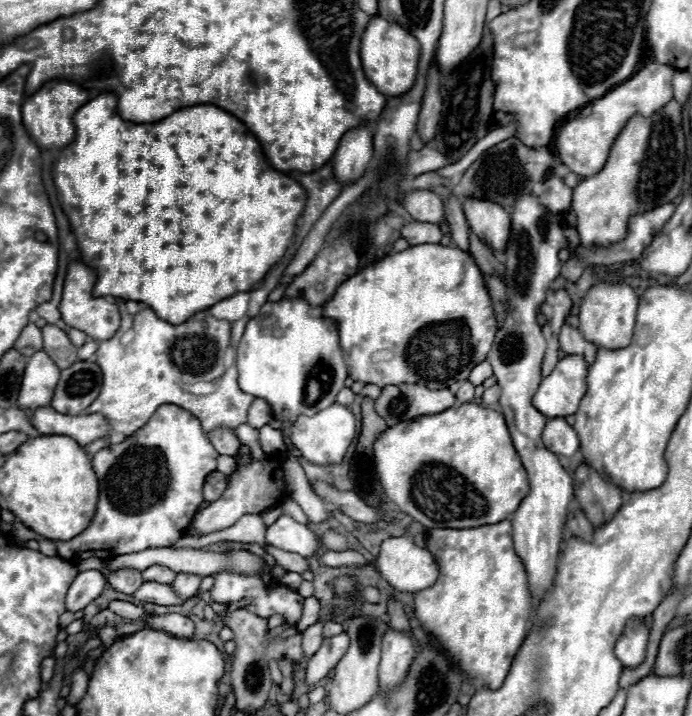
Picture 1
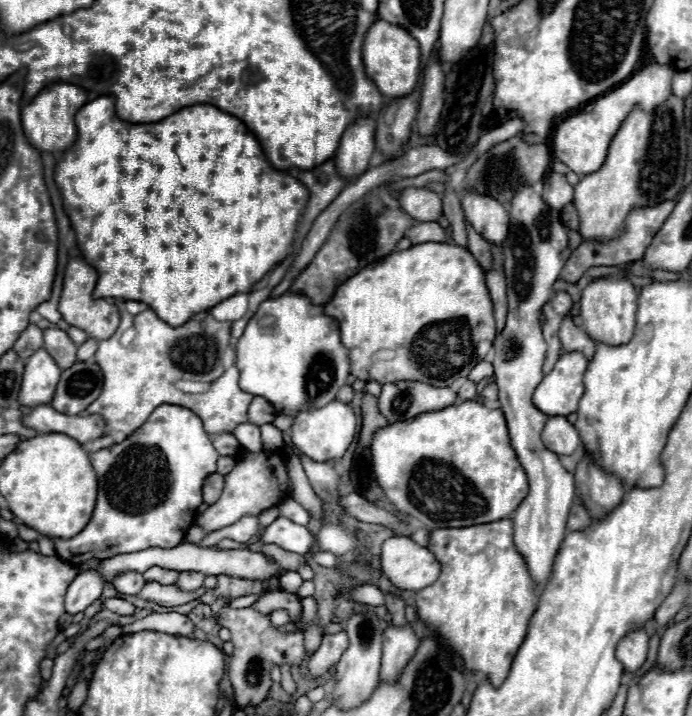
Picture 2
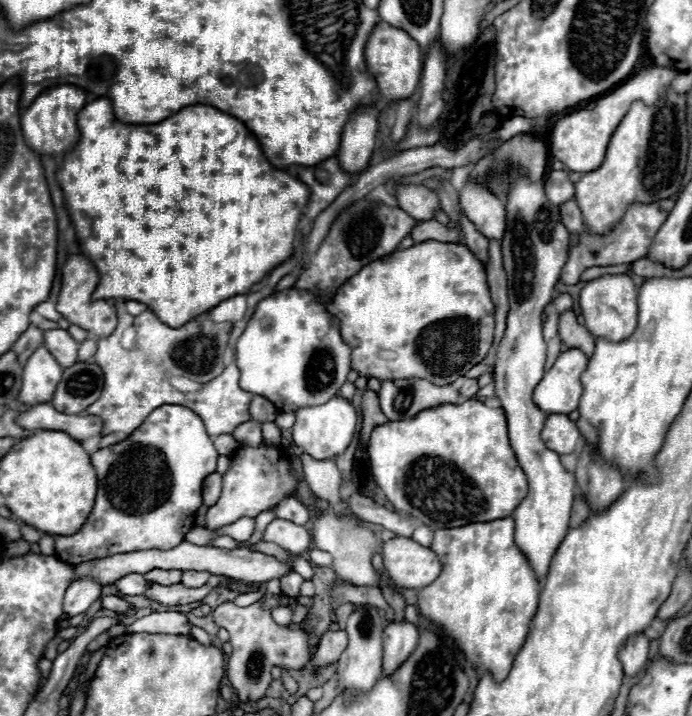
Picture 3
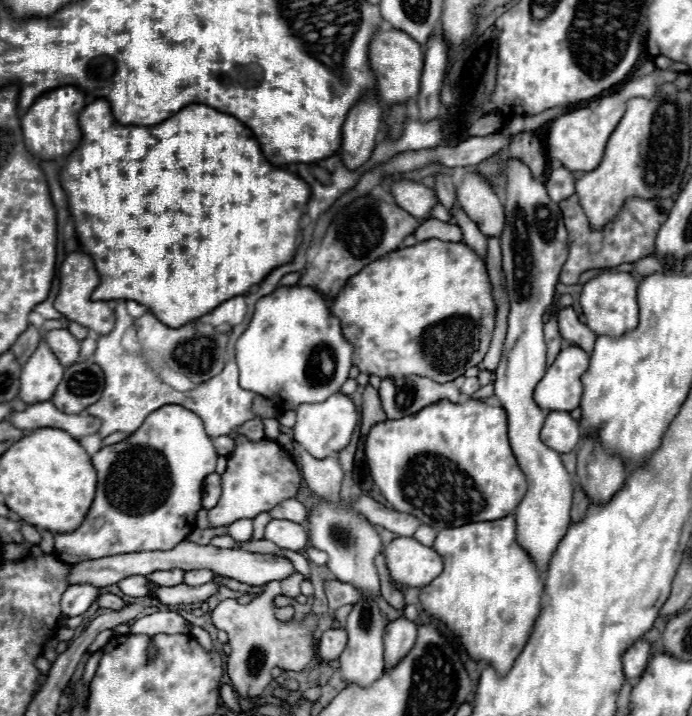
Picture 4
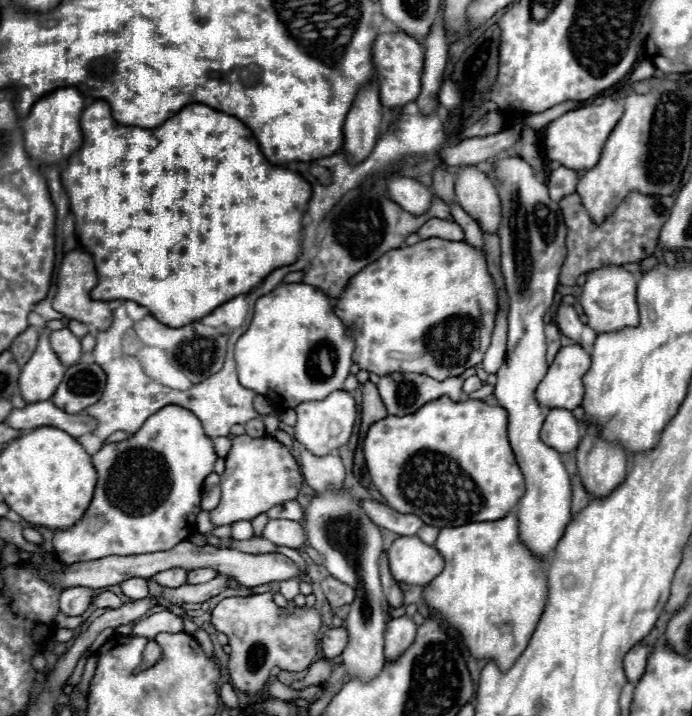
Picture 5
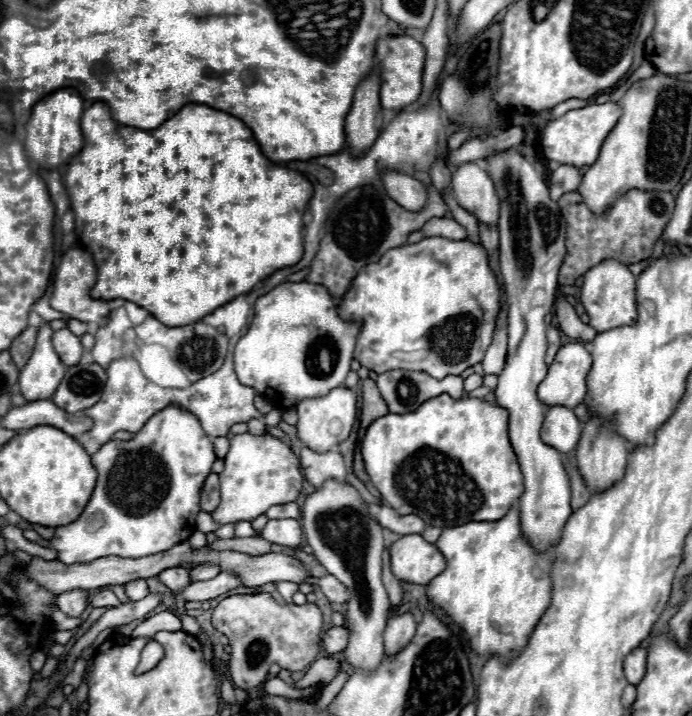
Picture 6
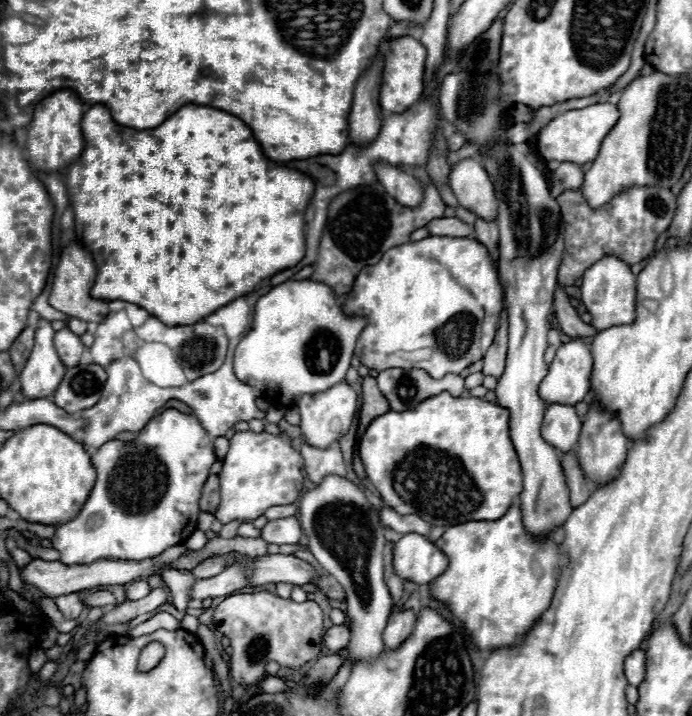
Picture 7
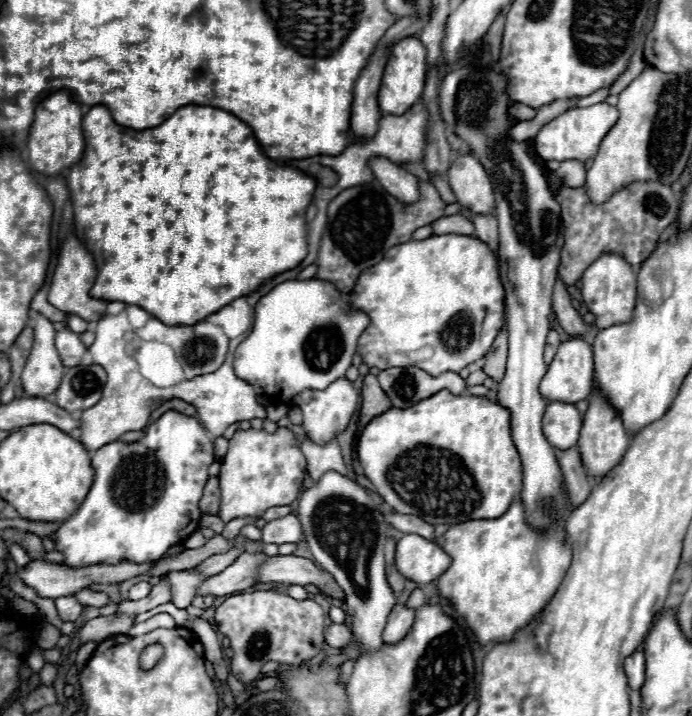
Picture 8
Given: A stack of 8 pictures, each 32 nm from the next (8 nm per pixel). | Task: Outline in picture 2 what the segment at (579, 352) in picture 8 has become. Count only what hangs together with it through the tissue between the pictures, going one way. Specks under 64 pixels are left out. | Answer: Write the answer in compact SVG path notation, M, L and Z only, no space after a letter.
M564 352L550 374L538 384L532 402L544 414L572 414L578 410L578 402L584 394L582 374L588 360L582 352Z

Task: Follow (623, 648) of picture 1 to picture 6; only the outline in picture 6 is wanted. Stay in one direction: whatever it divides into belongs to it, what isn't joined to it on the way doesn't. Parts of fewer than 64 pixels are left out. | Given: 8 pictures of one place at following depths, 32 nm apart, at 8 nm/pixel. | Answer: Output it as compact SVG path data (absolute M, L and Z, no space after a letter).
M644 648L632 650L624 660L624 674L628 682L636 686L644 678L644 668L646 668L646 650Z

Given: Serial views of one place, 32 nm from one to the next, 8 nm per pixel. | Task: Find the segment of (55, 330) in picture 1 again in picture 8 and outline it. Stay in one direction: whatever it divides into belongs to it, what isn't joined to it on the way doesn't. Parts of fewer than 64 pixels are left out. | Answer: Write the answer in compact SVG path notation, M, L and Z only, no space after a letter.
M62 330L56 334L56 350L64 362L66 368L72 368L72 366L78 366L84 352L86 352L86 346L80 342L78 334L70 332L70 330Z

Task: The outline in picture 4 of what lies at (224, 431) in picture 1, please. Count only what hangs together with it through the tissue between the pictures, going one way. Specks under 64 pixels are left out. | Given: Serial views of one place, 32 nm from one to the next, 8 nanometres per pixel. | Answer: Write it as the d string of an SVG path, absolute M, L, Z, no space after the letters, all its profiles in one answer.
M218 436L214 440L214 448L218 450L220 456L226 456L234 448L234 440L230 436Z

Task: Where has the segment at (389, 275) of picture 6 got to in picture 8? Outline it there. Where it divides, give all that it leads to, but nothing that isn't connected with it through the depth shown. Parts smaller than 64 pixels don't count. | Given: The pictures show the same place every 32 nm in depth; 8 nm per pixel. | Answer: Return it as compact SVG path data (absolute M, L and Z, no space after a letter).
M442 234L426 240L410 240L392 246L386 258L364 270L350 294L350 306L370 316L368 328L358 340L358 352L368 366L380 370L396 366L418 366L428 374L446 370L460 372L468 364L482 358L504 324L504 288L498 276L498 258L478 238Z

